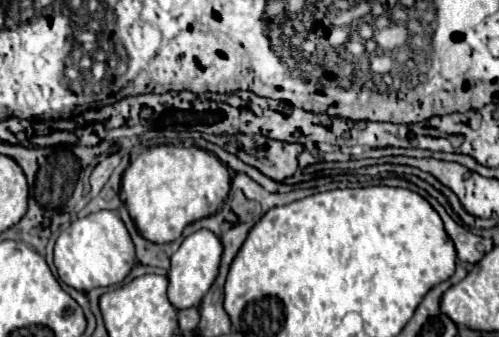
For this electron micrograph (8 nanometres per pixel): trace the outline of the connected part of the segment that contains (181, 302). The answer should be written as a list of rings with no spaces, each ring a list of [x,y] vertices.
[[[200,229],[182,241],[180,249],[170,257],[170,261],[172,265],[168,269],[168,301],[176,309],[198,307],[212,281],[216,279],[216,269],[220,263],[220,241],[216,241],[216,235],[208,233],[208,229]]]

